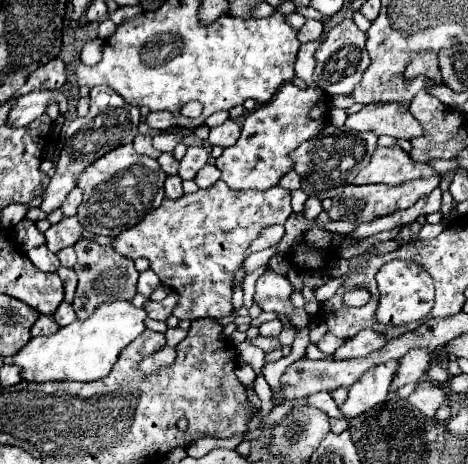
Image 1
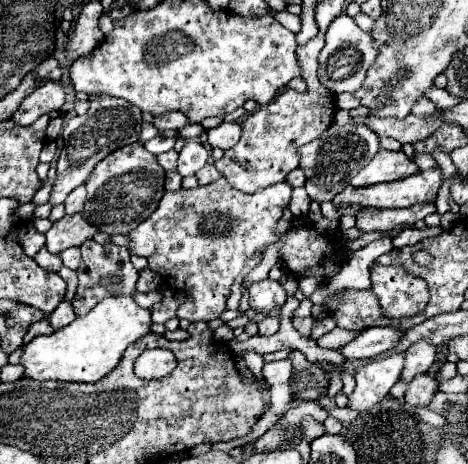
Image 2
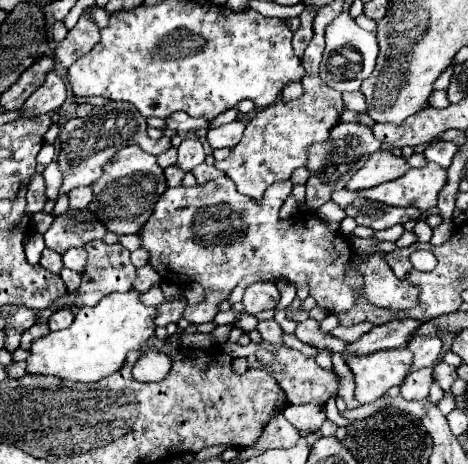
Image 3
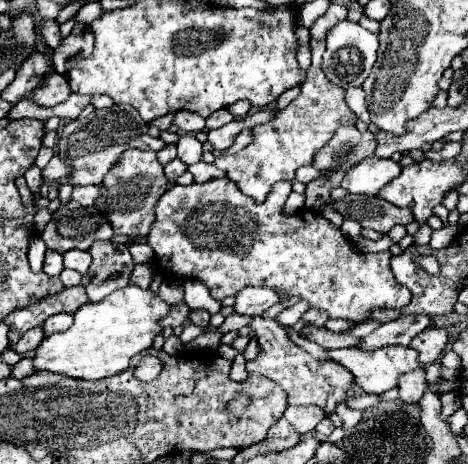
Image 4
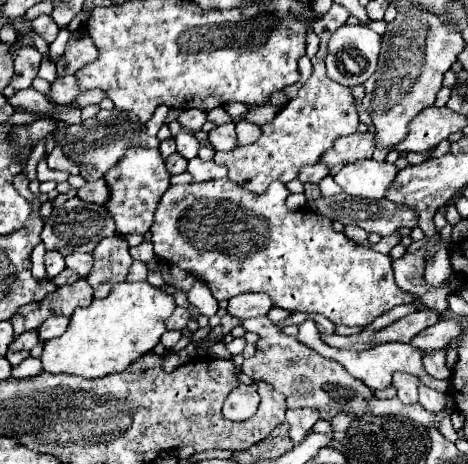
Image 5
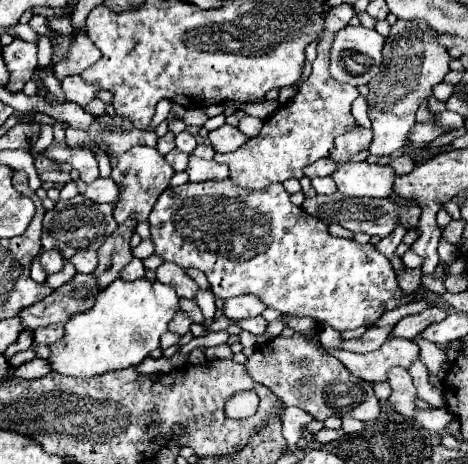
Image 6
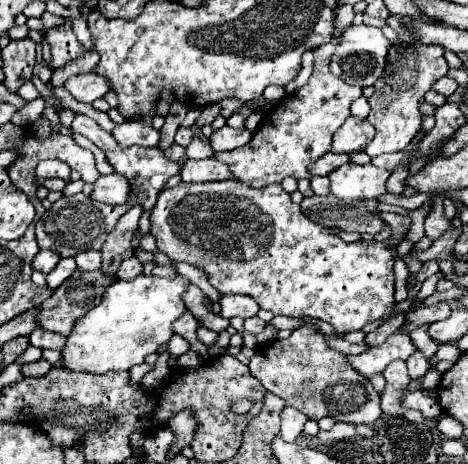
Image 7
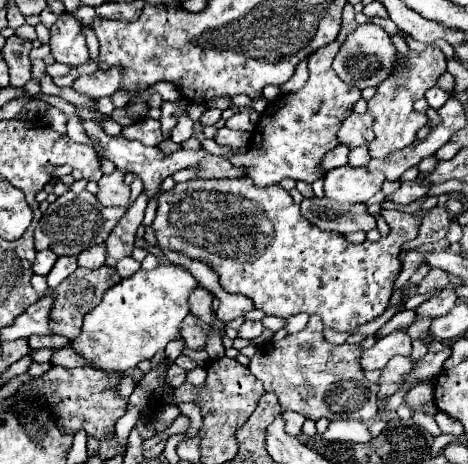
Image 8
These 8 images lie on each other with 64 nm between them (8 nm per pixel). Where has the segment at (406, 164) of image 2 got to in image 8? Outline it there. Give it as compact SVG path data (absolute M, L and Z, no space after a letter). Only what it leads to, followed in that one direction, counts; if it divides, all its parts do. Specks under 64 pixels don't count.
M340 166L324 176L324 194L328 200L356 204L372 198L384 182L380 172L366 172L364 168Z

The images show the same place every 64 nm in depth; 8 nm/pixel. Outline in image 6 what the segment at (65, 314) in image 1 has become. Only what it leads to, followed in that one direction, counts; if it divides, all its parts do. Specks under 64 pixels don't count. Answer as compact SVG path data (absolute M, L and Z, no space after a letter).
M52 326L52 328L36 328L32 332L34 336L34 344L54 344L54 342L60 342L64 338L64 326Z

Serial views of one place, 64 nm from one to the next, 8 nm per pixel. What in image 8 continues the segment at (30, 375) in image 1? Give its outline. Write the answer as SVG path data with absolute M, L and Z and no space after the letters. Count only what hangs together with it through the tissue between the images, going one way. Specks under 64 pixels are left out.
M160 264L148 272L140 268L130 278L124 278L120 284L112 286L104 294L102 302L84 316L82 334L74 340L78 354L82 354L90 362L94 362L98 368L106 368L106 370L128 370L128 368L134 368L142 360L150 360L154 354L162 352L170 340L182 338L180 326L182 326L182 320L190 314L188 296L198 286L200 286L200 282L182 266L174 266L174 264L162 266Z

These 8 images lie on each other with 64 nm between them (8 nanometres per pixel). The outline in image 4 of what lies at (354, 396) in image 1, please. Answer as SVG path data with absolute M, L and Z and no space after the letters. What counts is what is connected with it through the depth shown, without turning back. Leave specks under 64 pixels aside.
M384 346L384 348L378 348L378 350L346 348L346 350L326 350L326 354L334 362L340 362L344 368L348 368L354 374L356 384L364 392L372 392L372 394L382 394L382 392L394 388L396 378L400 374L406 374L406 372L412 372L412 370L422 370L422 366L418 362L418 354L410 346Z

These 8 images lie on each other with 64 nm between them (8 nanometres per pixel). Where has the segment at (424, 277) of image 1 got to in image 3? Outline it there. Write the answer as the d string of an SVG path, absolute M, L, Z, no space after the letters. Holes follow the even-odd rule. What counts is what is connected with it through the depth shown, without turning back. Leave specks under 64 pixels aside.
M222 176L190 188L168 188L164 196L160 196L144 232L140 232L142 248L150 252L150 264L164 280L174 284L198 282L206 290L206 302L188 306L188 312L184 312L190 324L212 322L218 304L224 302L248 274L260 276L260 282L286 280L296 288L308 286L310 296L316 298L316 306L330 314L348 312L360 298L394 312L416 306L416 288L394 276L384 260L386 252L372 254L368 260L358 262L350 244L338 232L334 234L322 218L310 212L302 214L302 224L298 224L296 218L280 218L280 206L290 192L290 180L276 182L264 192L262 202L254 202L250 196L240 194L230 178ZM350 268L362 274L362 288L344 284Z

